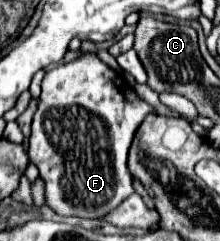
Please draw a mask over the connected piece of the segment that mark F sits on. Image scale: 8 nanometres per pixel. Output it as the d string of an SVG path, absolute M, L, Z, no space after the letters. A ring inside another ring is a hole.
M82 54L74 62L48 70L42 80L42 94L34 114L28 148L28 158L44 180L46 204L60 216L104 218L130 194L134 194L132 174L128 168L128 150L142 118L150 112L152 106L140 100L132 86L94 54ZM100 136L106 136L106 144L100 142Z

